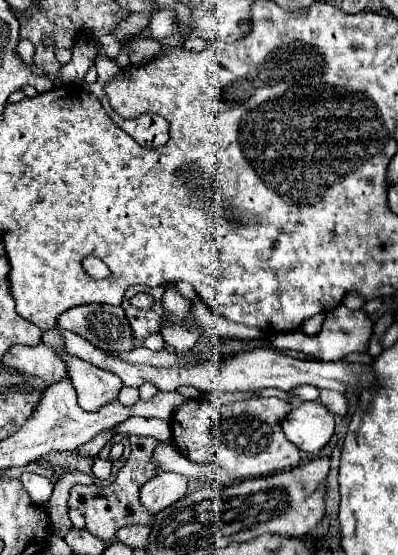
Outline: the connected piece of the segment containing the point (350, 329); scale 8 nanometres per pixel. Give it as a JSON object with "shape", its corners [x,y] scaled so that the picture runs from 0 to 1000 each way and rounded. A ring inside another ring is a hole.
{"shape":[[[844,551],[844,559],[829,559],[819,566],[819,580],[804,595],[804,602],[776,605],[751,591],[734,598],[709,598],[678,609],[683,623],[698,631],[749,631],[784,641],[799,641],[804,649],[854,649],[879,634],[920,634],[925,613],[935,605],[935,577],[915,559],[874,559],[869,551]]]}

